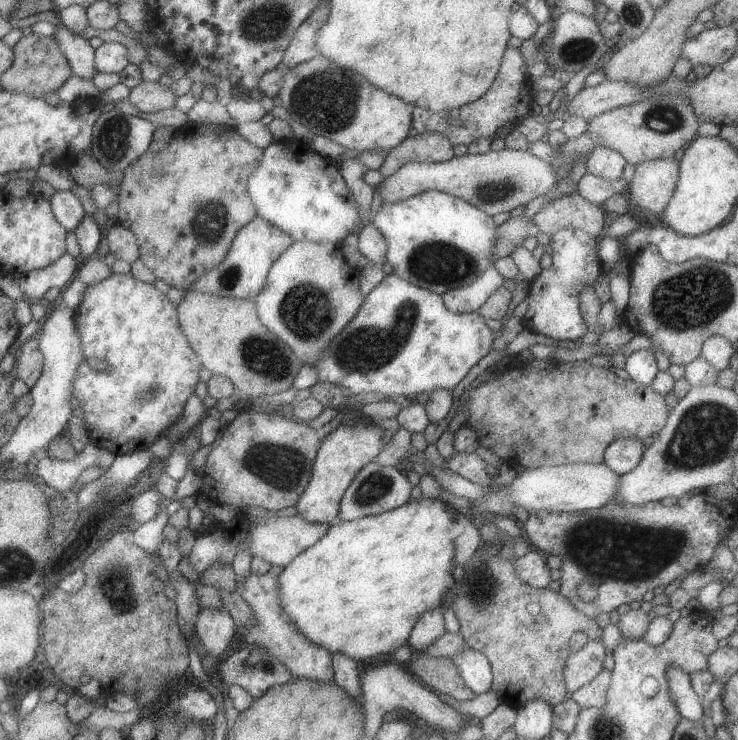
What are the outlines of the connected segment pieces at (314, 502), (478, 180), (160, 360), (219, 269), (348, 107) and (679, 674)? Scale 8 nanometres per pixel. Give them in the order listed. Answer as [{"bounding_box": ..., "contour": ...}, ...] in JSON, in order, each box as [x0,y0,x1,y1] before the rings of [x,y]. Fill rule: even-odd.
[{"bounding_box":[295,418,383,524],"contour":[[[345,418],[333,431],[320,441],[312,466],[311,478],[299,500],[295,502],[297,515],[307,522],[331,524],[345,489],[360,468],[369,464],[383,448],[383,430],[375,422]]]},{"bounding_box":[375,147,557,216],"contour":[[[505,147],[499,151],[489,149],[480,155],[453,156],[440,163],[407,162],[391,176],[383,178],[375,189],[383,204],[395,204],[423,191],[439,191],[465,200],[493,216],[499,212],[511,212],[516,206],[525,206],[529,200],[545,195],[551,184],[557,181],[555,174],[555,163],[550,165],[527,151]]]},{"bounding_box":[71,272,202,455],"contour":[[[112,272],[101,282],[86,286],[76,308],[75,328],[79,332],[83,361],[77,366],[71,394],[73,403],[83,412],[88,440],[93,446],[114,455],[148,449],[182,416],[185,402],[199,382],[198,372],[202,367],[198,356],[177,326],[176,305],[151,283],[141,282],[131,273]],[[90,358],[103,360],[109,370],[89,368],[84,361]]]},{"bounding_box":[188,216,292,300],"contour":[[[255,216],[237,231],[225,258],[215,268],[201,274],[188,290],[207,292],[219,298],[227,296],[227,298],[241,298],[241,300],[254,299],[265,284],[269,268],[292,242],[287,232],[281,232],[279,228],[267,224],[267,220]]]},{"bounding_box":[277,55,411,153],"contour":[[[321,55],[287,70],[283,74],[277,97],[292,119],[305,126],[315,137],[325,137],[339,144],[344,150],[350,148],[360,153],[392,149],[407,137],[407,132],[411,128],[411,109],[403,100],[375,88],[372,84],[367,84],[361,76],[351,74],[347,68],[337,68],[335,64],[331,64],[331,60]]]},{"bounding_box":[665,666,703,721],"contour":[[[667,666],[665,680],[669,698],[675,704],[680,716],[691,721],[701,721],[703,718],[701,703],[697,694],[691,689],[688,674],[675,666]]]}]

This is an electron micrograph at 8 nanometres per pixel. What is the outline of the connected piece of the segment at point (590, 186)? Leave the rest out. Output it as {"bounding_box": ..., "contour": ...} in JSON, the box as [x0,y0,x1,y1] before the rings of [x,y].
{"bounding_box":[575,172,629,206],"contour":[[[587,172],[575,184],[575,191],[579,196],[600,206],[610,196],[616,194],[626,196],[628,190],[629,181],[623,179],[613,181],[605,180]]]}

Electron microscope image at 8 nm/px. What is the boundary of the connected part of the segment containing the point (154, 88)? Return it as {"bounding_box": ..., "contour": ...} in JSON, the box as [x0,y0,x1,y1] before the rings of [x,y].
{"bounding_box":[126,81,176,113],"contour":[[[141,81],[129,89],[126,99],[137,112],[154,113],[173,107],[176,96],[169,87],[158,84],[157,81]]]}

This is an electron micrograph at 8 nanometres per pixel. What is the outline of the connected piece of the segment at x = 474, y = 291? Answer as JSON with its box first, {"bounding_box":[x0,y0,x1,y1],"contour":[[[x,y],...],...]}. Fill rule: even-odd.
{"bounding_box":[441,266,503,313],"contour":[[[489,266],[473,284],[445,292],[441,296],[443,304],[452,313],[473,312],[496,288],[503,287],[502,282],[503,276]]]}

